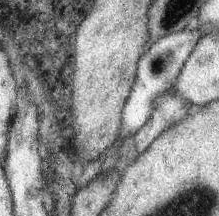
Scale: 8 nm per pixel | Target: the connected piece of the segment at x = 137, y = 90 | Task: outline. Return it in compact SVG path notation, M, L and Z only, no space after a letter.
M188 27L175 33L168 33L148 44L148 48L138 59L134 82L121 110L121 132L117 140L100 156L100 158L104 157L104 162L99 173L114 169L121 140L128 133L134 134L147 121L152 110L152 101L156 96L168 91L175 84L176 77L183 67L184 61L202 35L203 32L200 27Z

